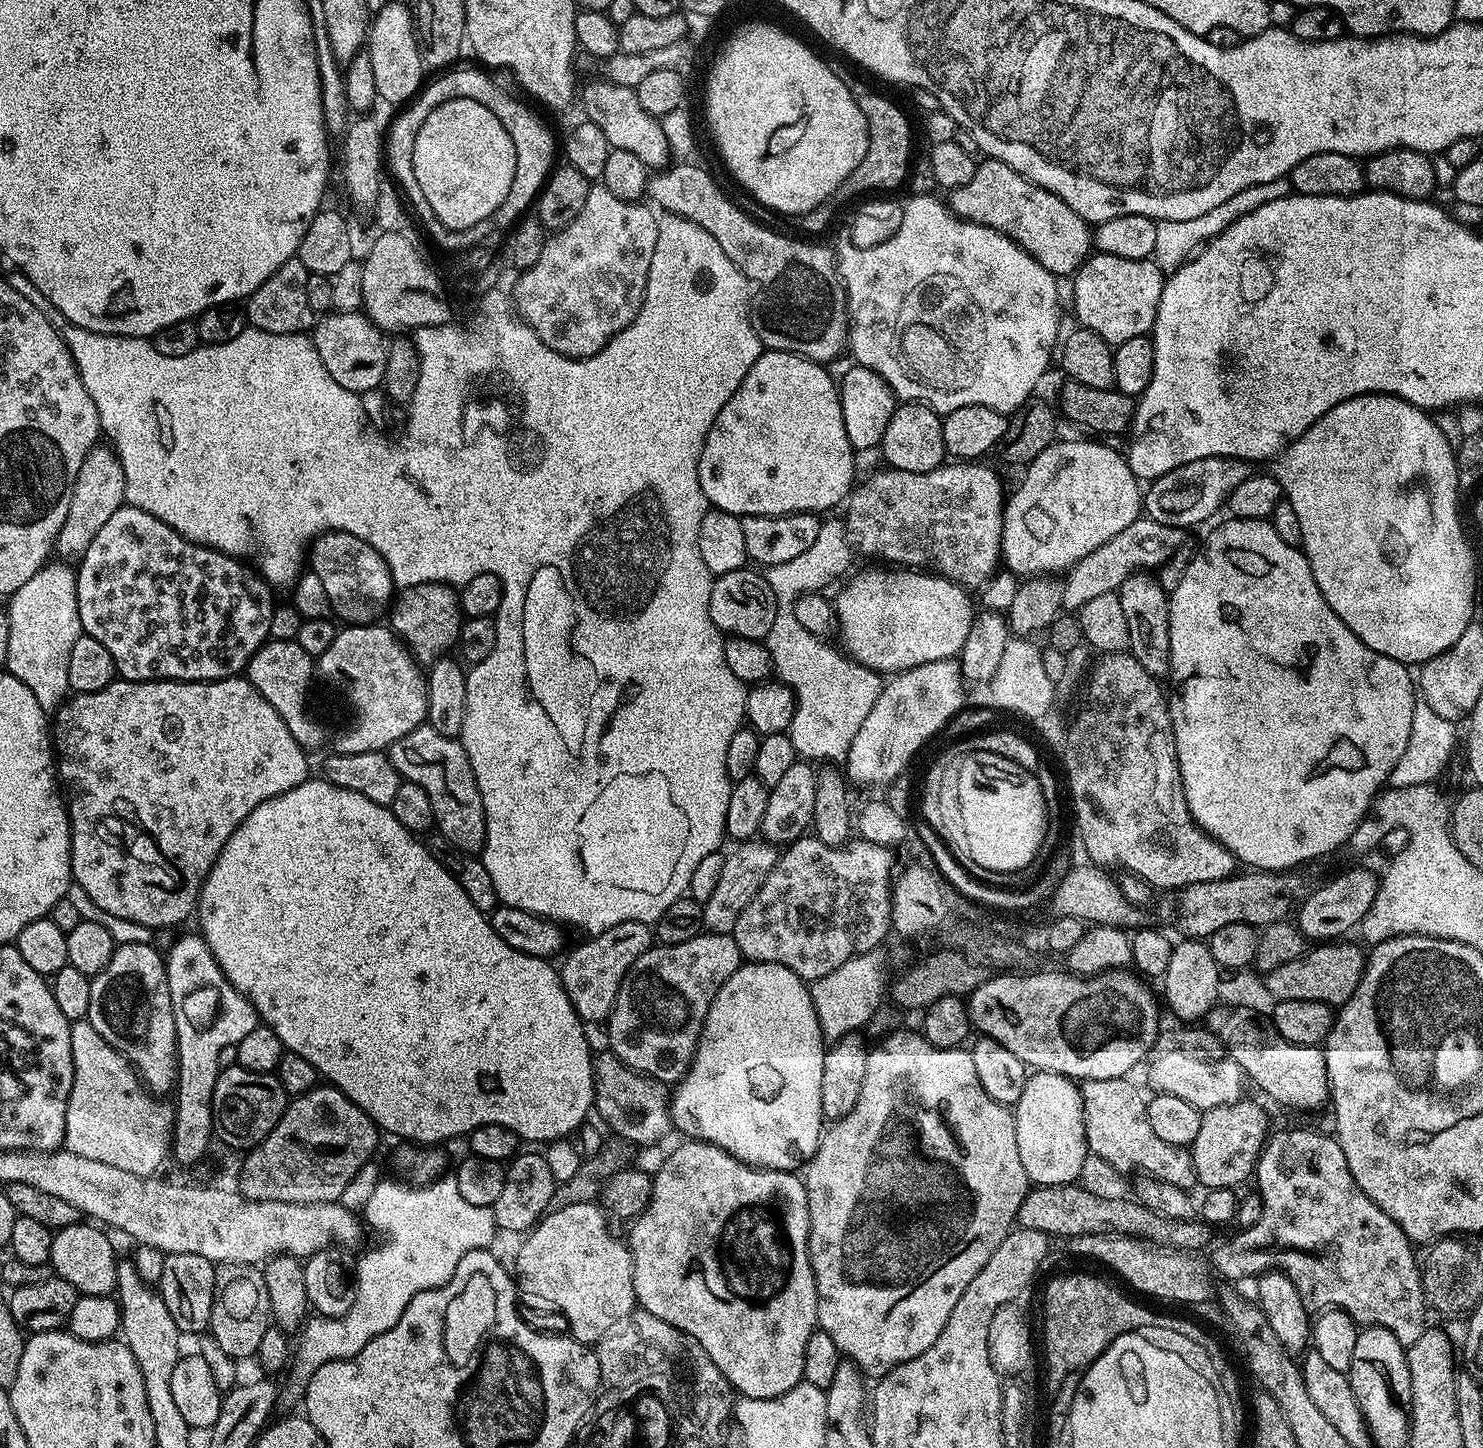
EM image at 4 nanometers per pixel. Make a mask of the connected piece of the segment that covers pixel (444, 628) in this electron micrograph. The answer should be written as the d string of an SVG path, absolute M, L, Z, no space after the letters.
M422 583L420 586L414 586L414 587L408 587L401 589L393 599L393 602L390 606L389 612L388 612L388 619L390 618L390 621L388 621L389 627L392 629L392 631L400 637L401 640L404 641L404 644L407 645L409 648L410 653L416 658L417 663L420 663L424 666L430 666L433 661L440 658L441 655L443 655L447 650L448 646L452 643L452 645L459 639L460 635L460 626L463 624L464 616L463 613L460 611L460 601L459 601L459 595L457 594L457 591L451 586L447 584L442 583Z

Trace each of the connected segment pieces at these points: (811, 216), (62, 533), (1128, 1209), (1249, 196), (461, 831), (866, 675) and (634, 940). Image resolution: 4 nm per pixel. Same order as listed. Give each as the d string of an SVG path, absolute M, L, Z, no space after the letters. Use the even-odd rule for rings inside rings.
M880 92L859 93L860 109L868 123L868 149L866 158L858 162L858 170L834 190L834 194L828 197L827 201L814 210L805 212L799 217L798 224L804 232L824 232L832 224L832 219L836 216L836 211L843 204L851 202L855 196L860 196L863 192L868 194L884 194L887 188L896 188L908 176L908 159L912 156L912 124L908 121L908 116L891 100L888 96L883 96Z
M108 446L91 448L82 466L78 466L78 478L74 478L74 486L70 494L70 510L66 510L66 522L62 522L62 530L58 530L55 555L60 558L83 556L90 542L94 542L94 534L102 530L102 525L114 515L114 510L125 507L125 490L126 478L120 458L115 451Z
M1067 1184L1029 1189L1018 1208L1016 1224L1024 1229L1046 1233L1052 1238L1064 1236L1066 1240L1112 1231L1117 1235L1134 1236L1161 1247L1175 1248L1177 1251L1201 1251L1200 1248L1204 1247L1210 1238L1211 1229L1203 1221L1168 1219L1135 1199L1104 1198L1080 1187L1078 1184Z
M1285 178L1274 182L1262 182L1258 186L1250 186L1238 194L1234 194L1234 198L1226 198L1226 202L1222 202L1222 206L1214 206L1214 210L1210 210L1198 218L1159 221L1156 225L1158 235L1154 241L1154 259L1156 263L1160 265L1165 273L1175 272L1181 264L1185 263L1197 251L1197 248L1203 242L1210 241L1218 234L1222 234L1222 230L1229 228L1238 218L1250 214L1250 210L1258 210L1258 206L1262 206L1266 202L1274 202L1291 192L1291 179Z
M425 722L419 728L410 730L410 734L398 738L398 742L387 749L386 755L401 778L409 784L420 784L422 790L426 790L426 798L430 798L430 806L434 806L435 827L439 835L458 850L469 854L483 853L486 814L482 794L478 794L470 758L459 739L438 734L438 730Z
M825 519L814 543L804 553L790 558L790 562L769 564L762 572L776 599L774 626L770 626L770 634L764 636L762 643L770 650L772 670L779 683L788 685L796 693L796 713L790 735L797 742L816 740L816 756L826 760L822 762L843 761L847 757L858 726L866 722L866 714L870 714L874 702L878 702L882 676L843 651L835 652L823 639L805 632L796 617L796 599L807 592L827 589L831 580L838 579L851 566L852 556L854 549L845 521Z
M627 920L618 926L610 926L610 930L600 932L594 937L585 939L585 944L580 944L564 960L564 965L559 965L558 971L560 981L574 1006L574 1010L581 1020L591 1022L591 1020L607 1021L608 1015L612 1013L612 1007L616 1001L618 990L622 986L624 976L630 970L630 966L643 952L648 951L654 940L654 932L651 927L637 920Z

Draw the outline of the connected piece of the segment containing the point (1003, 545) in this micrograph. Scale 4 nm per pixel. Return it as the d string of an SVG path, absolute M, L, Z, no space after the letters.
M1057 439L1046 450L1042 450L1042 454L1038 454L1038 458L1034 458L1032 463L1023 469L1024 481L1016 488L1016 493L1007 497L1004 505L1004 529L1002 530L1002 542L1000 543L1000 551L1002 553L1002 564L1005 569L1012 572L1017 578L1044 578L1049 574L1067 573L1080 560L1089 556L1094 550L1098 550L1098 546L1102 546L1106 542L1110 542L1110 538L1114 538L1118 534L1122 534L1122 530L1126 530L1126 526L1130 526L1135 520L1141 519L1142 516L1142 484L1136 479L1136 475L1132 472L1131 466L1123 455L1120 456L1111 448L1111 443L1100 442L1104 444L1095 444L1092 440L1063 440Z

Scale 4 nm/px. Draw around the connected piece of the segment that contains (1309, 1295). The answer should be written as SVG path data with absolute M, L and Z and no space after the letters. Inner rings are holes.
M1292 1128L1289 1132L1273 1131L1264 1142L1262 1172L1263 1168L1265 1180L1264 1188L1262 1187L1264 1198L1262 1218L1254 1226L1237 1231L1235 1233L1237 1236L1229 1244L1222 1245L1213 1256L1210 1256L1215 1271L1217 1273L1220 1271L1228 1280L1244 1280L1247 1276L1255 1278L1273 1270L1284 1272L1290 1278L1290 1282L1298 1286L1298 1294L1302 1294L1302 1306L1306 1306L1309 1314L1319 1314L1325 1310L1339 1310L1355 1320L1357 1325L1390 1330L1394 1338L1398 1338L1398 1342L1402 1345L1407 1346L1418 1342L1418 1338L1422 1338L1426 1327L1426 1321L1424 1321L1426 1303L1413 1241L1409 1240L1407 1234L1360 1189L1358 1182L1354 1182L1354 1174L1350 1174L1350 1166L1346 1166L1346 1154L1342 1154L1342 1146L1336 1141L1335 1135L1325 1135L1319 1130L1311 1132L1308 1128Z

